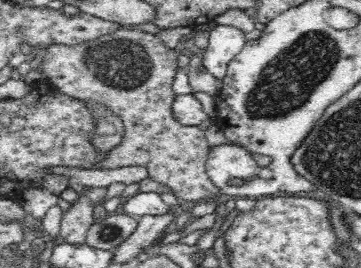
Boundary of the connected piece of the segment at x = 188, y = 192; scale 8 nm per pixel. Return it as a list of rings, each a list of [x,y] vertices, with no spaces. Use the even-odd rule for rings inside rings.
[[[120,28],[98,40],[84,42],[78,46],[54,44],[41,53],[39,72],[64,94],[75,99],[93,100],[104,104],[123,120],[125,134],[122,142],[114,147],[104,160],[94,169],[118,168],[119,166],[144,166],[154,182],[161,182],[171,189],[172,194],[187,206],[207,200],[222,202],[225,199],[222,189],[218,189],[206,172],[206,162],[211,147],[204,131],[197,126],[186,126],[172,113],[172,102],[176,94],[172,89],[178,74],[178,55],[184,50],[172,50],[156,35],[138,29]]]

